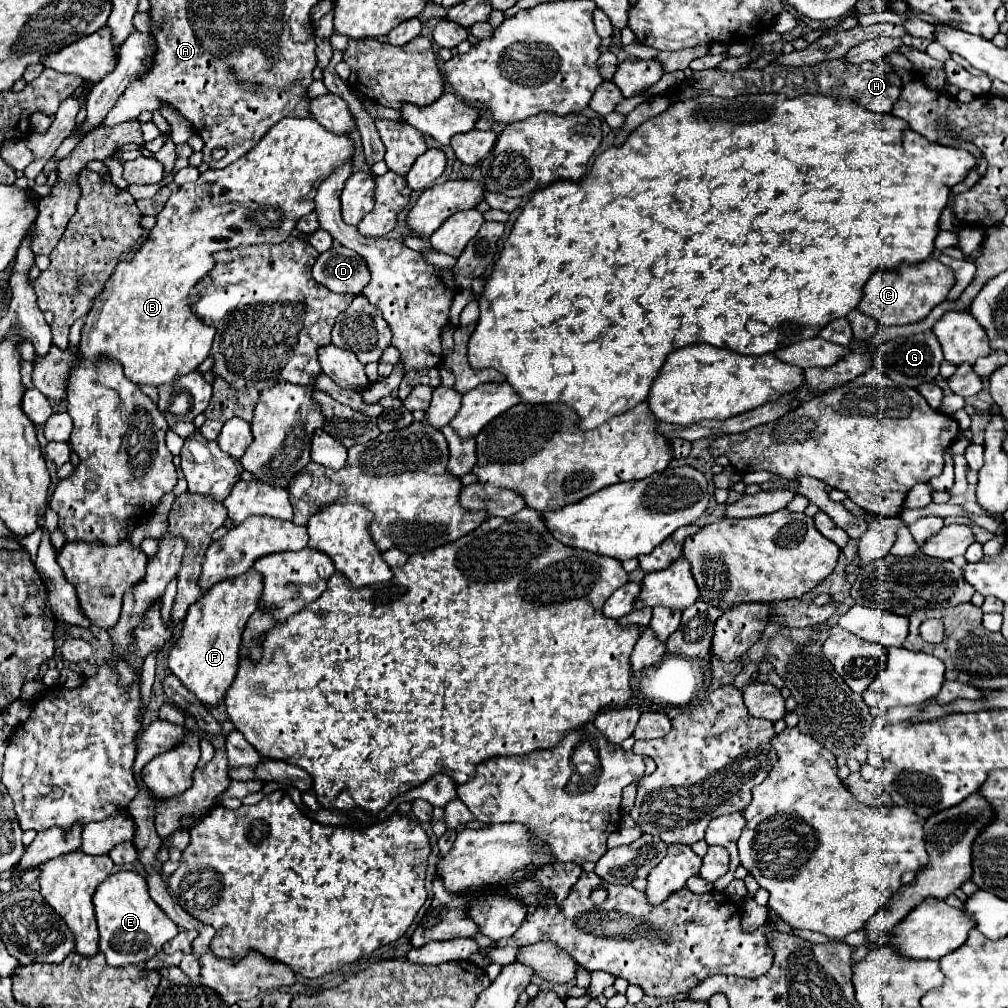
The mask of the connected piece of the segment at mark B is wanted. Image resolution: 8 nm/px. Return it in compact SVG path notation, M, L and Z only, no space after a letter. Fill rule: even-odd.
M289 117L271 127L263 139L235 163L225 169L207 169L195 183L181 185L157 215L157 223L149 231L145 243L135 251L131 261L121 261L115 267L101 297L95 299L81 331L79 355L95 359L105 353L117 359L125 369L125 377L137 385L159 387L195 371L209 355L215 327L207 325L191 311L189 291L215 267L213 253L239 245L283 243L295 229L297 221L315 209L315 193L321 179L327 179L329 173L351 161L353 153L355 145L347 133L331 133L309 117Z

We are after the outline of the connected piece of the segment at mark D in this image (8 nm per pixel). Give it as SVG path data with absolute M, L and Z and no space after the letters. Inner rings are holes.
M331 247L321 253L313 265L313 279L333 293L359 295L371 275L365 261L351 249Z

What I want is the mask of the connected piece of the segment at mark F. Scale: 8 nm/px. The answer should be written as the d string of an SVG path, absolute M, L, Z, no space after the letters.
M249 569L243 575L215 583L197 603L193 603L183 621L183 631L167 663L173 675L197 695L201 703L215 705L221 701L235 679L239 667L239 645L249 617L257 611L263 591L263 579L257 571Z

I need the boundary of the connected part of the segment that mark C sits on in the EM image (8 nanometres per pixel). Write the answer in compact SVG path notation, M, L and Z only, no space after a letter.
M929 257L917 265L901 265L895 271L875 273L865 285L865 295L857 309L873 317L881 327L891 325L911 325L919 323L929 315L929 311L947 299L947 293L955 285L955 275L941 261Z

